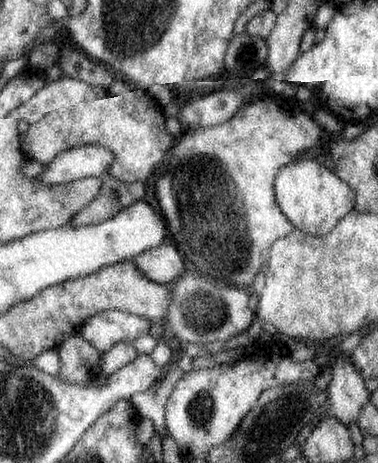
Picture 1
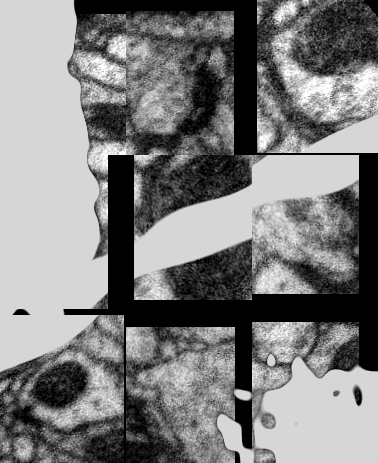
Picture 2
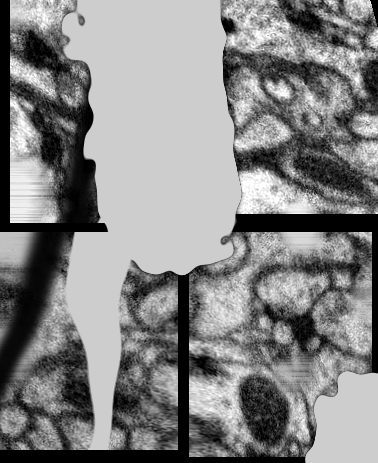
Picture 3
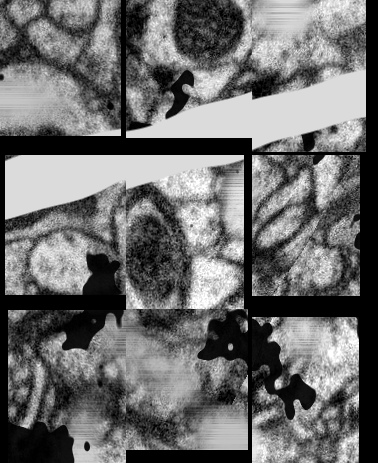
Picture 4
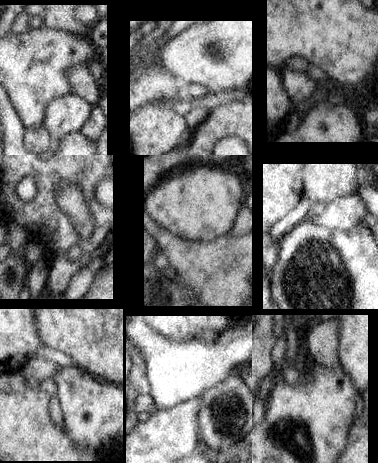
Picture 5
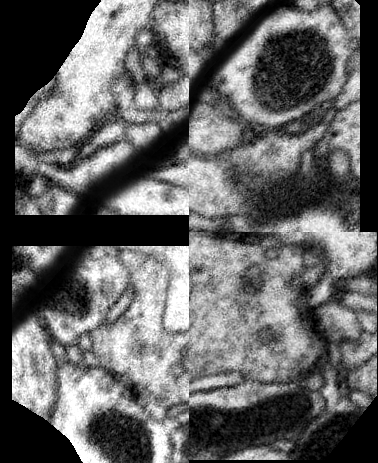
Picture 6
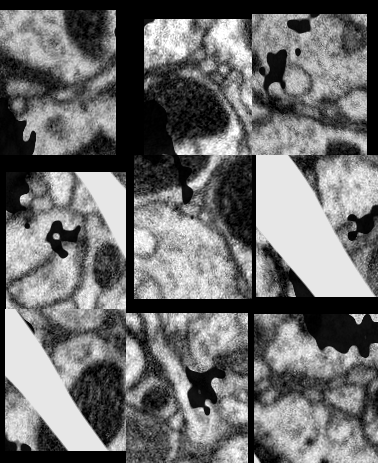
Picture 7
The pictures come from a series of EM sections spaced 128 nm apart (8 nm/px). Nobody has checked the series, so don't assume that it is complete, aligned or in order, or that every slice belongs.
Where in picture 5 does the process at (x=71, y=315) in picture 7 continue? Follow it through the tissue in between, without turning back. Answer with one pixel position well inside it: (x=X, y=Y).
(x=328, y=174)

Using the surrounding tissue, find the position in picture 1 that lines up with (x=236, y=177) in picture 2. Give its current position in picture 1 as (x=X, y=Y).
(x=215, y=175)

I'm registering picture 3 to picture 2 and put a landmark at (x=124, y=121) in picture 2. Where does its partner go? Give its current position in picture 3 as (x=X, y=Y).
(x=293, y=156)

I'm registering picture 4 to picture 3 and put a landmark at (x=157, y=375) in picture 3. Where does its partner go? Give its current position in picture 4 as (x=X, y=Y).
(x=139, y=56)

